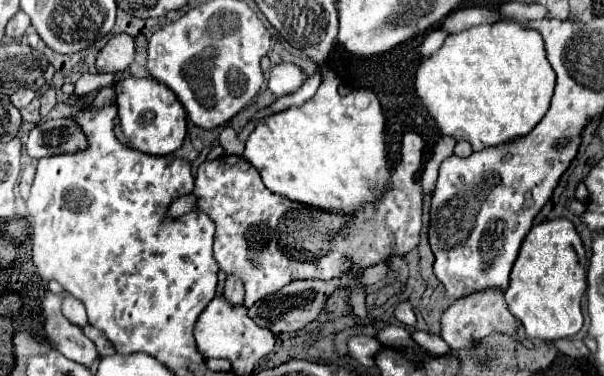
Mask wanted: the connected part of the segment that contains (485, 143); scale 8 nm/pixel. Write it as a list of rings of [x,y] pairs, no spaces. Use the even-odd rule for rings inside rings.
[[[517,21],[475,25],[449,35],[443,47],[419,65],[415,79],[417,97],[437,121],[441,133],[451,135],[455,141],[469,141],[473,151],[505,145],[517,137],[525,137],[547,113],[555,87],[555,73],[547,63],[541,35],[531,29],[523,29]]]

